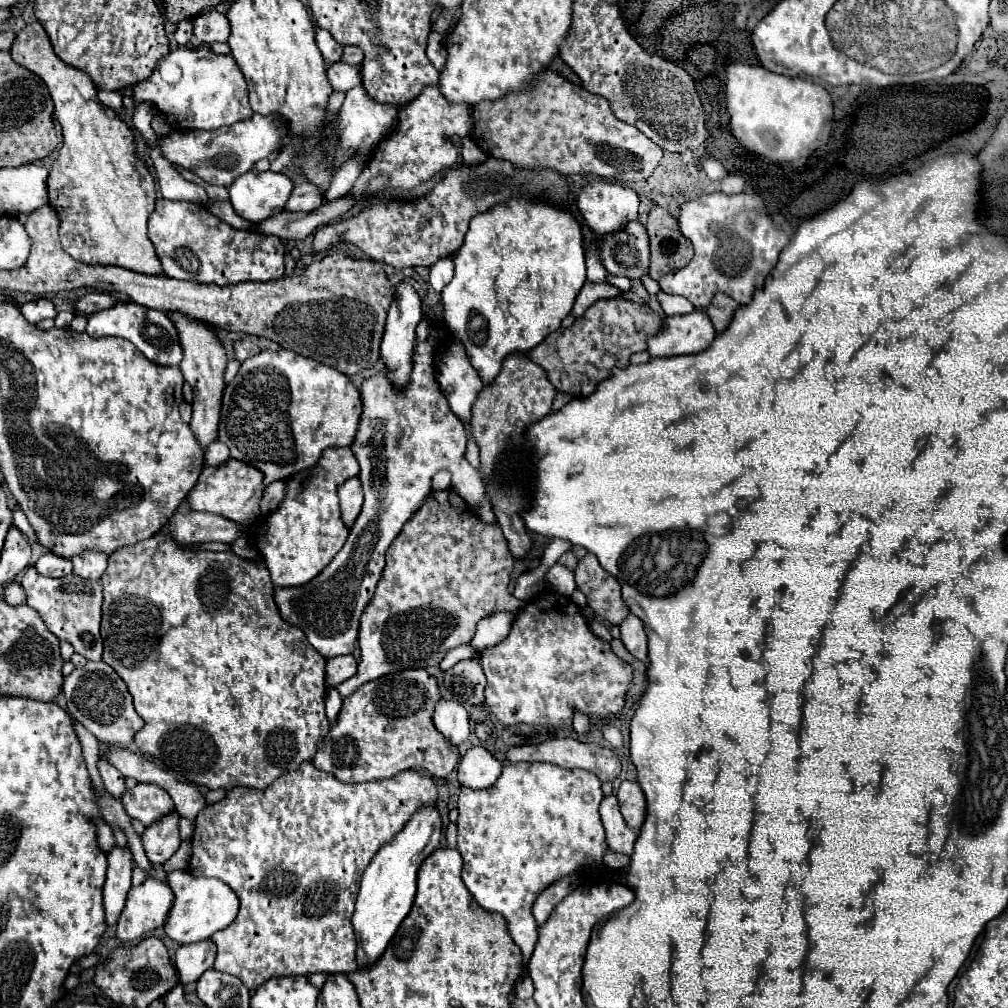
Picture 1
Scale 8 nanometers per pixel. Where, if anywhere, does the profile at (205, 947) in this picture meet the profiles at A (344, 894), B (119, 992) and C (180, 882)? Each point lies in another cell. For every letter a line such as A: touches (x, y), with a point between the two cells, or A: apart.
A: touches (216, 951)
B: touches (177, 974)
C: touches (196, 942)

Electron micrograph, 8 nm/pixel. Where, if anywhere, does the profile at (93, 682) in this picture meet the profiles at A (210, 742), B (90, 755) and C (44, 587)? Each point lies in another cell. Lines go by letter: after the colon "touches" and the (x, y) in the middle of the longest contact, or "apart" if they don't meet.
A: touches (129, 694)
B: touches (87, 729)
C: touches (94, 661)

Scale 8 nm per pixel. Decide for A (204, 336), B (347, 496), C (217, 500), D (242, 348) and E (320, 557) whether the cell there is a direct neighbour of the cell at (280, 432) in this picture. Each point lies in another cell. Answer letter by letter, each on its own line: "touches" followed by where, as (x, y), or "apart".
A: touches (220, 411)
B: apart
C: touches (252, 467)
D: touches (250, 356)
E: touches (319, 459)

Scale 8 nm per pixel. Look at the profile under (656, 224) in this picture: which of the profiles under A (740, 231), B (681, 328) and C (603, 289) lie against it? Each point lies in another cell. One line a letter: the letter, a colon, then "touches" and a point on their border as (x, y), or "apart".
A: touches (691, 246)
B: apart
C: apart

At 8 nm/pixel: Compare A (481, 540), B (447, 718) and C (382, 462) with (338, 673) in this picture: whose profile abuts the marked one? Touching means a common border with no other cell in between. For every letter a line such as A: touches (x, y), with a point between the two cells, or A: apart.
A: touches (349, 677)
B: apart
C: touches (339, 655)

